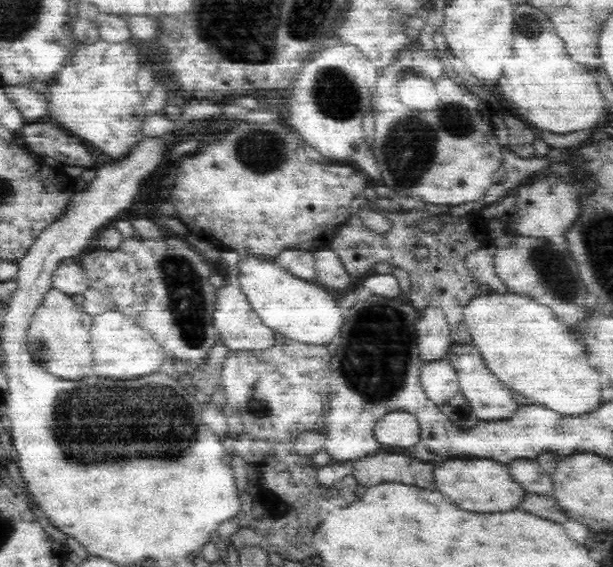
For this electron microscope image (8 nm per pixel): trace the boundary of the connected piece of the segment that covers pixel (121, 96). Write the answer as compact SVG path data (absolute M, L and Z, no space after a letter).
M101 39L93 44L75 42L65 65L60 66L60 70L56 71L52 83L46 85L48 88L42 90L48 97L49 114L62 123L66 130L85 138L112 158L118 159L127 156L144 137L141 129L145 116L144 107L136 88L137 72L140 66L138 66L132 42L134 40L107 42Z

